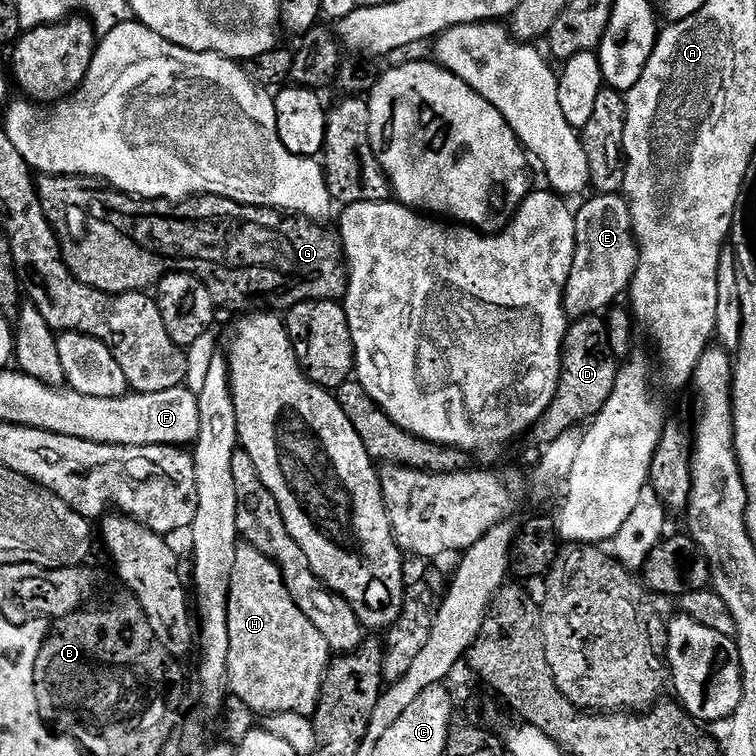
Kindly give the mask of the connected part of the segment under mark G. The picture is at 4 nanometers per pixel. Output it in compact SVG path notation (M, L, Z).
M44 174L36 180L36 193L50 226L55 230L57 238L60 239L60 253L64 255L64 265L69 268L78 282L82 282L99 292L108 292L111 296L121 296L124 292L142 292L151 289L159 284L162 277L168 276L171 272L188 272L192 276L197 276L208 287L212 300L221 309L236 308L243 300L248 300L251 296L261 296L268 303L265 305L276 310L287 310L307 300L340 302L343 301L348 289L348 261L344 259L344 248L340 245L339 235L333 229L331 232L330 229L323 228L325 226L323 223L313 222L306 216L281 212L278 208L255 208L252 204L239 204L230 198L203 194L189 196L187 200L176 203L170 200L141 200L134 196L127 196L125 192L105 190L101 181L90 176L49 176Z

